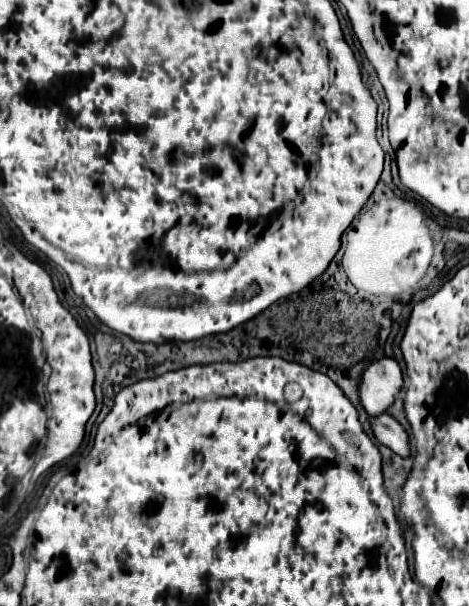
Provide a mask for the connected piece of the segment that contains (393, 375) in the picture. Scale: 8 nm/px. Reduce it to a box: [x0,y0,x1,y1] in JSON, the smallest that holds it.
[357,358,403,416]

